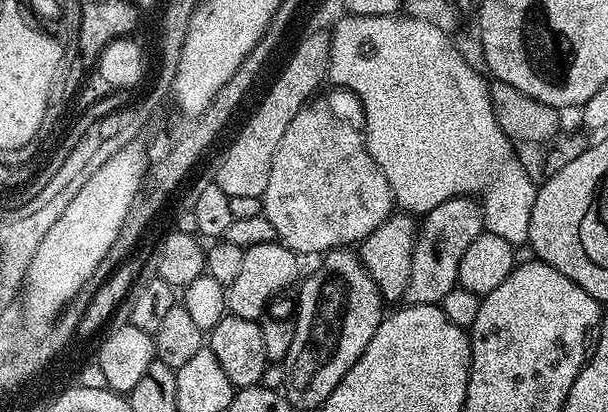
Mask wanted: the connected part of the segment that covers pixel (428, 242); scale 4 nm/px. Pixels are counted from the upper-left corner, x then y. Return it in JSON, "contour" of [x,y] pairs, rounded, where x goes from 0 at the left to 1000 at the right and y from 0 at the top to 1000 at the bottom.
{"contour":[[[776,476],[743,478],[697,519],[689,536],[683,609],[676,619],[676,677],[664,728],[674,740],[724,740],[735,706],[753,699],[755,636],[768,600],[781,590],[796,556],[793,500]]]}

